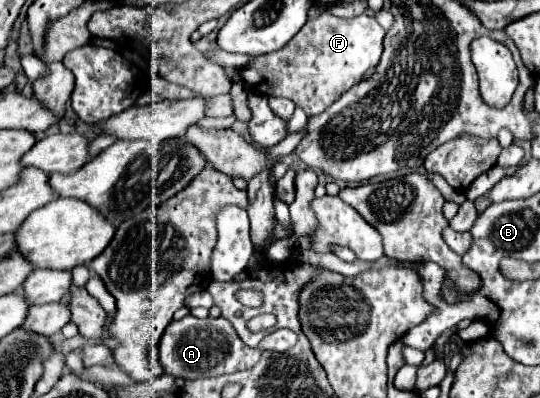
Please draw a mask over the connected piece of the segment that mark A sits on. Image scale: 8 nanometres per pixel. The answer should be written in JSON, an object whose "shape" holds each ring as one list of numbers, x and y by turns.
{"shape":[[193,315,183,317,181,321,173,321,163,339,157,343,157,361,163,365,163,371,181,377,181,379,199,379,199,377,215,377,219,373,235,373,251,369,259,363,261,349,247,347,241,339,233,337,233,327,223,317,217,319,197,319]]}

